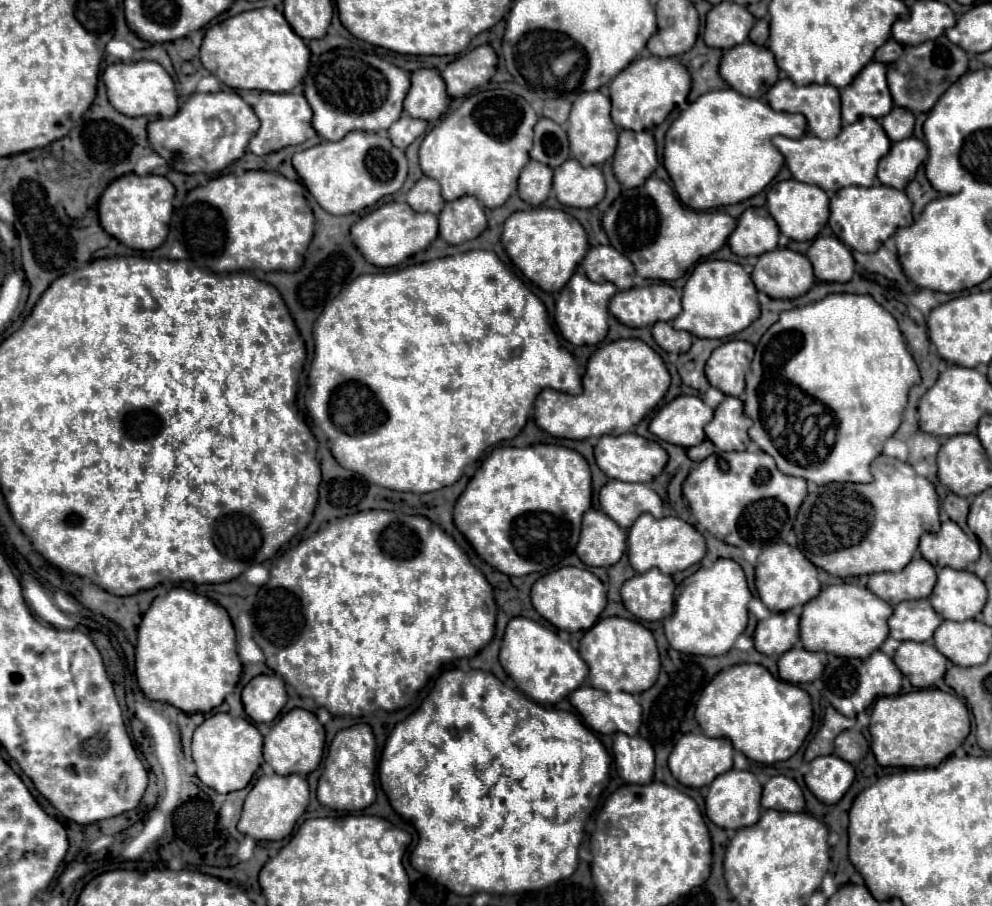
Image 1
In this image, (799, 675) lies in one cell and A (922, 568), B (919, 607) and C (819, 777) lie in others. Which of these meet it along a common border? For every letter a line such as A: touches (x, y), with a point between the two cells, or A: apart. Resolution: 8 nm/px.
A: apart
B: apart
C: apart

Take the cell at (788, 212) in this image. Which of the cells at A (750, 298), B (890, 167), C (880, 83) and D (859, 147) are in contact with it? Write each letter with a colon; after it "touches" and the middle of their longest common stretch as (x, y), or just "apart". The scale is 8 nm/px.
A: apart
B: apart
C: apart
D: touches (808, 183)

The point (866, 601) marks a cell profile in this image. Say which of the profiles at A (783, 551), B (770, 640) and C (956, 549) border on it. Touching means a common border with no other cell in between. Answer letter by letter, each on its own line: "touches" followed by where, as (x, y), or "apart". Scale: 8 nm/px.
A: touches (813, 598)
B: touches (798, 629)
C: apart

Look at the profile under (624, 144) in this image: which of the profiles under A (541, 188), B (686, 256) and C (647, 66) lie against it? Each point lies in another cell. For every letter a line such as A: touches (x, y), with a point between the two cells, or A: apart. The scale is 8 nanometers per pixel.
A: apart
B: touches (639, 184)
C: touches (636, 131)

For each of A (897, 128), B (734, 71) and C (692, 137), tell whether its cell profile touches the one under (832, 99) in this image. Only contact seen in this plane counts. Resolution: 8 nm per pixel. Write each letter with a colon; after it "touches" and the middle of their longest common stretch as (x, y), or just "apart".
A: apart
B: touches (771, 86)
C: touches (788, 112)

